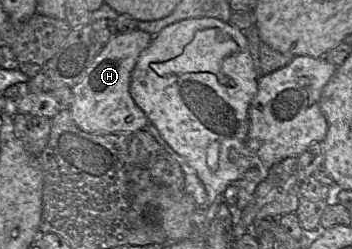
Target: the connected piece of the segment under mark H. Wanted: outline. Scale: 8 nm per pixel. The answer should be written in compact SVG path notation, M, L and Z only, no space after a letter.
M140 29L119 33L98 52L73 91L70 111L76 125L87 133L129 133L144 129L149 120L130 92L131 75L140 54L153 36Z

